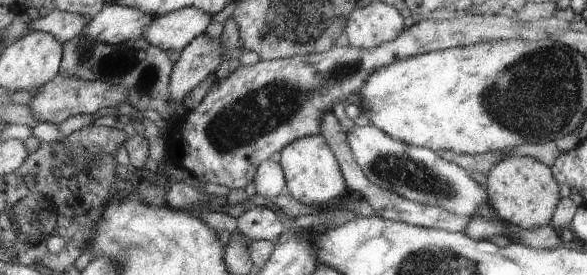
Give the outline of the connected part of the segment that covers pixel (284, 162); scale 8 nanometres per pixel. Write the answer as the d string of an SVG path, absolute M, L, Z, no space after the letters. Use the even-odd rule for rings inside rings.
M320 134L295 139L294 142L284 146L279 153L278 163L286 182L285 192L296 201L304 203L304 205L322 205L324 201L340 195L344 191L342 168L330 145Z

